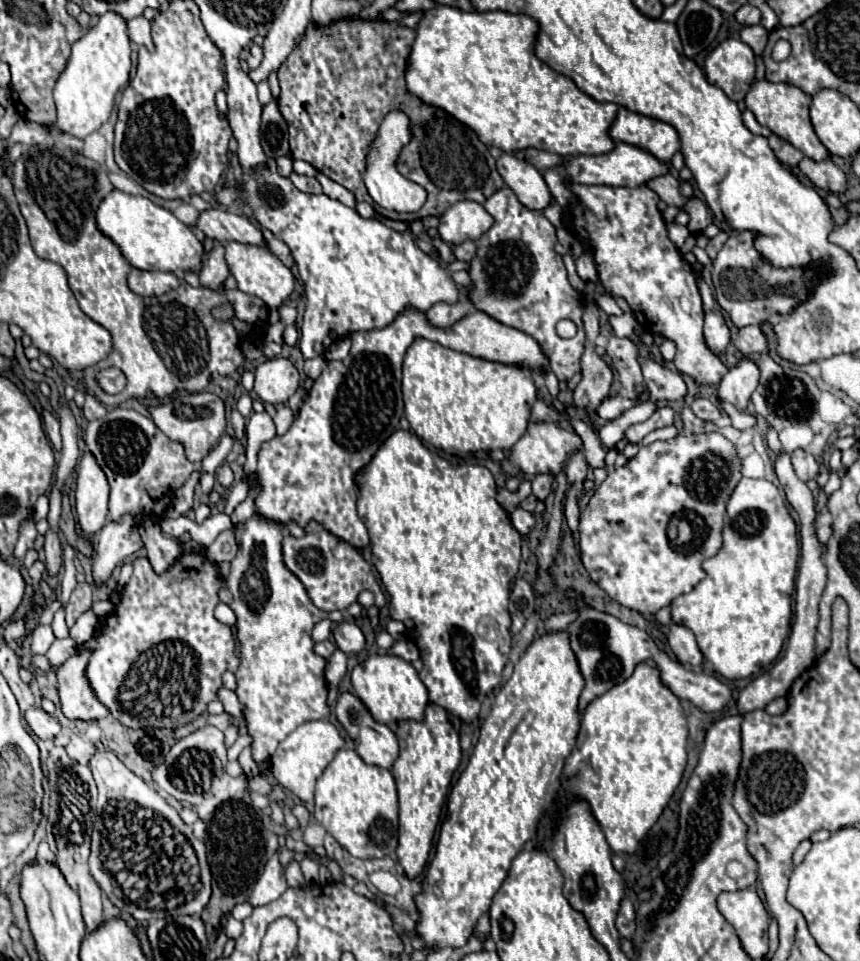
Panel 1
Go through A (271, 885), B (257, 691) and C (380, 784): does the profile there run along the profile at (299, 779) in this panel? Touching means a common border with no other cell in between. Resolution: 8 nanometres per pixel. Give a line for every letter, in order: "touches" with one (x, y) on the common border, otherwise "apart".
A: apart
B: touches (291, 731)
C: touches (322, 773)

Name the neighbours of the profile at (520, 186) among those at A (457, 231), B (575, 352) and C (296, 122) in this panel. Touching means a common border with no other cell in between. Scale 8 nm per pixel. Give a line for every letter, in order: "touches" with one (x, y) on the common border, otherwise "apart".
A: apart
B: touches (520, 201)
C: touches (499, 173)

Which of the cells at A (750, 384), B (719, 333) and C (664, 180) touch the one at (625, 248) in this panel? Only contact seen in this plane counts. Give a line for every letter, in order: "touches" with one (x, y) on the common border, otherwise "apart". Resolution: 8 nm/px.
A: touches (722, 376)
B: touches (706, 340)
C: touches (653, 191)

